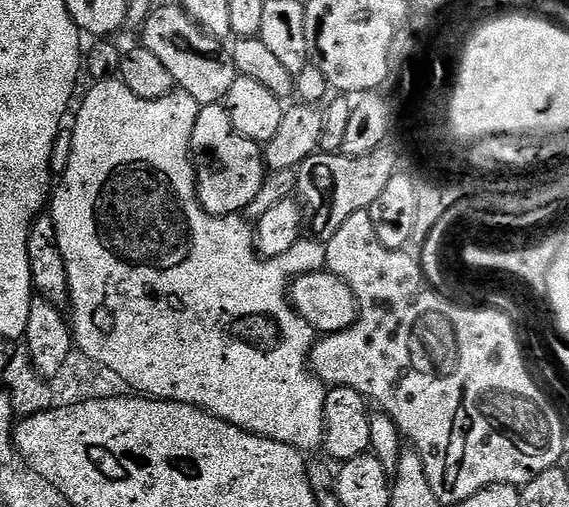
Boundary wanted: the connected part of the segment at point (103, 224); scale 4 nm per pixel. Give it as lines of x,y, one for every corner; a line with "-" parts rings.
118,77
95,82
93,86
83,97
82,104
81,99
77,104
78,116
72,123
72,155
68,158
67,168
60,175
62,184
53,188
48,203
48,214
54,219
58,248
68,269
68,307
74,310
72,334
77,348
124,377
130,388
143,396
187,403
201,411
209,411
240,429
251,431
253,435
287,443
303,453
317,452
314,450
317,447
319,450
326,438
324,401
328,387
310,366
310,351
316,342
316,332
312,325
308,325
308,321
304,321
304,317
294,312
288,292
295,277
325,268
325,246
317,238
303,237
296,245
292,245
292,249
288,249
288,253
267,259
258,253
255,228
241,214
210,215
204,210
198,199
198,180
194,178
194,164
190,158
190,138
192,129
196,129
200,104
188,92
175,89
159,99
145,99
136,97
136,93
132,93
132,89
128,89
128,85
124,85

